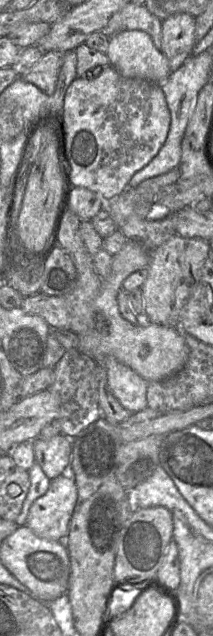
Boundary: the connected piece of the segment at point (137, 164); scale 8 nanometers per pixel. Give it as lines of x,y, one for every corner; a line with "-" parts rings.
111,64
96,66
91,75
94,77
77,77
69,85
60,119
66,133
72,187
87,188
105,201
121,194
133,175
157,155
169,133
171,115
160,84
124,77

